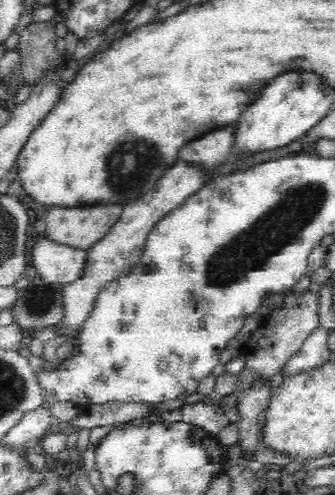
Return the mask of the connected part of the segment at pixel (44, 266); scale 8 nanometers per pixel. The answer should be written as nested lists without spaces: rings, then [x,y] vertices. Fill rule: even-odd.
[[[41,236],[32,250],[33,265],[44,282],[67,285],[84,276],[87,252],[83,249],[54,245]]]

